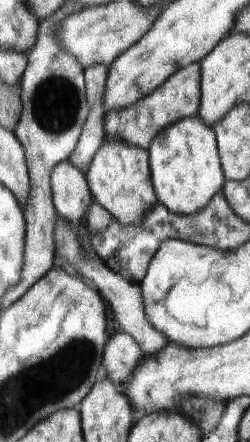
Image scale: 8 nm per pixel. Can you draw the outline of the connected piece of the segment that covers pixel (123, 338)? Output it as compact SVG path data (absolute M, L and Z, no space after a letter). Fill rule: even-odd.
M128 332L115 333L105 347L104 363L107 379L125 385L132 372L144 359L144 349Z

